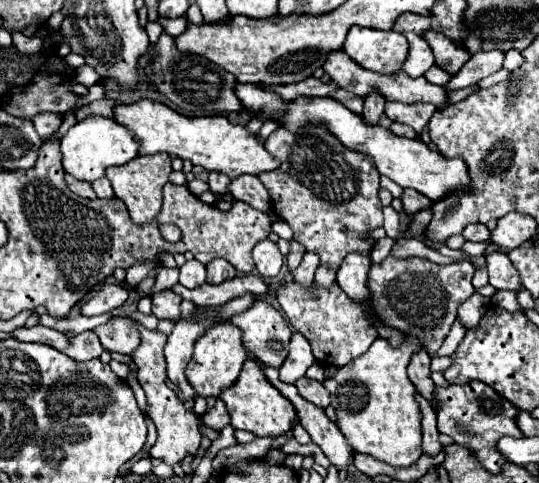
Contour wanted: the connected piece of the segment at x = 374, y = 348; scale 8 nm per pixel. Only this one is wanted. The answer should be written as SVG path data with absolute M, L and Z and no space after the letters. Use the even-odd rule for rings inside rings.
M407 335L407 341L397 349L387 339L377 337L363 355L323 381L337 411L337 429L355 453L367 453L393 467L411 467L423 455L421 411L413 397L413 383L407 377L409 359L419 347L421 343L413 335Z

